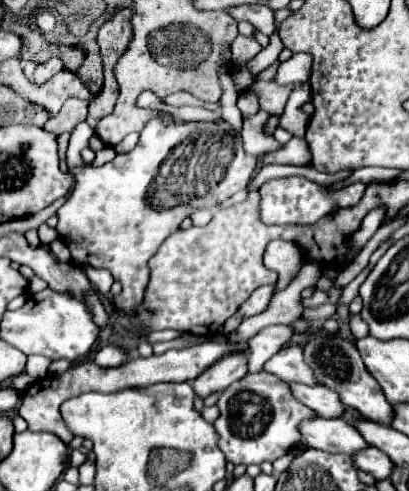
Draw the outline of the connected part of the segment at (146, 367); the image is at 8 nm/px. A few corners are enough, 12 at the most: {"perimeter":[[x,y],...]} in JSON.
{"perimeter":[[207,341],[99,369],[77,363],[37,379],[19,405],[29,431],[69,443],[61,403],[181,383],[247,343]]}

